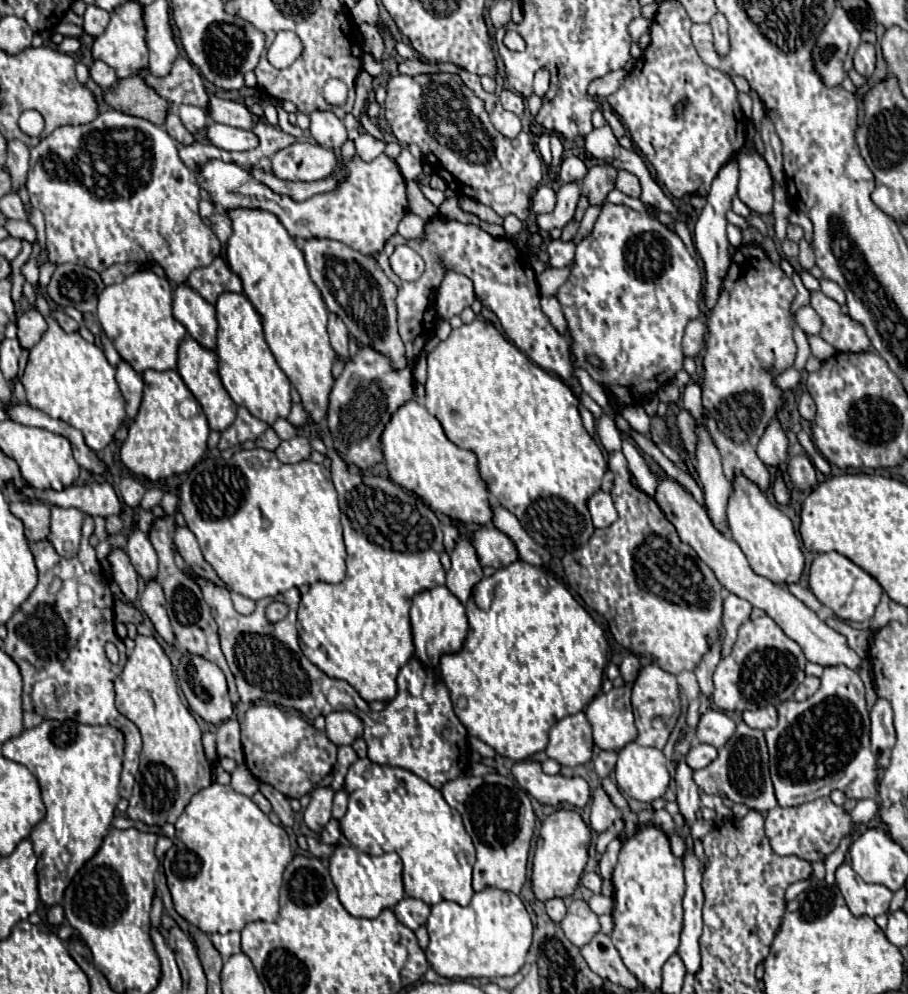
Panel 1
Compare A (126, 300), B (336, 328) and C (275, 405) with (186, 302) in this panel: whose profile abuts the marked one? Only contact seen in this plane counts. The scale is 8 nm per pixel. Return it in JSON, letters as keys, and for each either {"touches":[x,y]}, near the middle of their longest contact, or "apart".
{"A":{"touches":[174,316]},"B":"apart","C":{"touches":[217,326]}}

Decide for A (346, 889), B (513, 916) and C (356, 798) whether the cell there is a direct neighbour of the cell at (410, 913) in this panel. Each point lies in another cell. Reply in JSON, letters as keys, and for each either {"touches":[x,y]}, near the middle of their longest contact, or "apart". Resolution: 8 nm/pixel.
{"A":{"touches":[398,902]},"B":{"touches":[428,915]},"C":{"touches":[419,898]}}

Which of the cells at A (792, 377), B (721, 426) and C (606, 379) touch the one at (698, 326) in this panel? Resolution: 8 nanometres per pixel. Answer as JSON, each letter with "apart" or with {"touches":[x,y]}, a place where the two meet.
{"A":"apart","B":{"touches":[705,337]},"C":{"touches":[683,334]}}

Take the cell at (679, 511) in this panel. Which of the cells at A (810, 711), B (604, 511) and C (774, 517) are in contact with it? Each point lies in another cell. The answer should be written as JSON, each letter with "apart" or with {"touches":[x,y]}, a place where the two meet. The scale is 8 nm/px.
{"A":{"touches":[840,665]},"B":"apart","C":{"touches":[752,568]}}

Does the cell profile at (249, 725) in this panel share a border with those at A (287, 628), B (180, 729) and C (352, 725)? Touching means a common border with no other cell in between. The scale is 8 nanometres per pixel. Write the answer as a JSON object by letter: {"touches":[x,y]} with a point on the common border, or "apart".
{"A":{"touches":[282,708]},"B":"apart","C":{"touches":[330,739]}}

